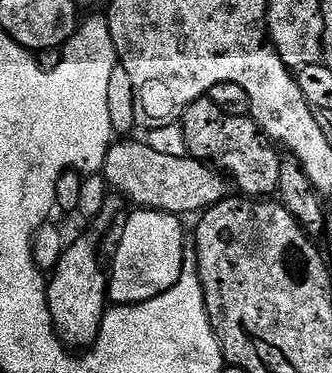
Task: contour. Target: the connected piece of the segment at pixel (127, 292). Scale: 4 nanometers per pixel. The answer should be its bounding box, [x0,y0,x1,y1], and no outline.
[47,208,189,350]

